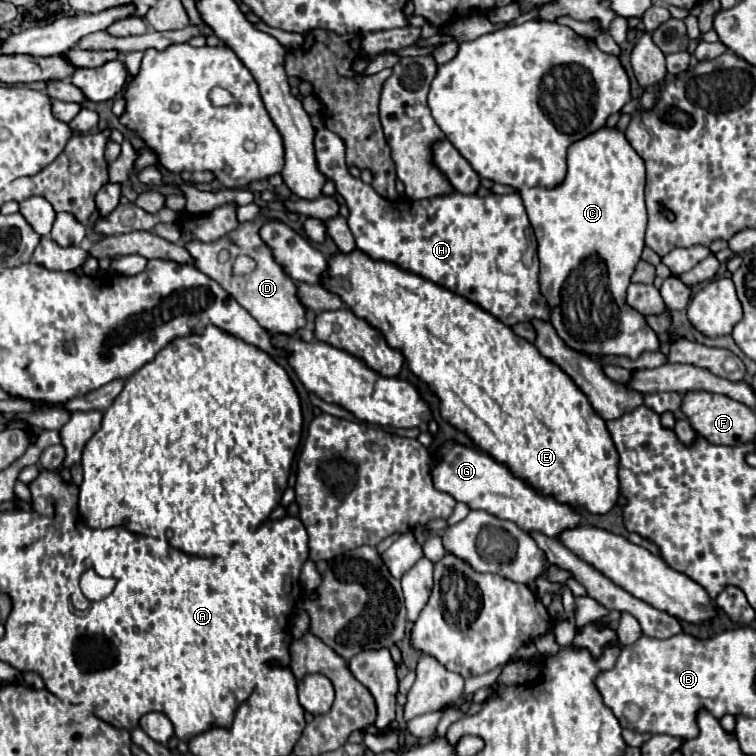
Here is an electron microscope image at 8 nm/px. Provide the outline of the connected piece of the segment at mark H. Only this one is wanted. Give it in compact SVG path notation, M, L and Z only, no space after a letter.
M319 129L315 135L315 159L319 171L325 179L335 183L335 191L345 199L349 207L349 229L355 237L357 249L367 253L371 259L381 259L399 265L405 271L417 273L453 293L459 293L473 301L475 305L489 311L505 325L515 325L519 321L531 321L533 317L547 321L549 307L539 293L539 261L537 261L537 243L533 227L527 219L525 207L517 193L509 195L463 195L463 193L449 193L439 195L433 199L399 199L387 201L383 199L371 185L355 179L347 165L345 165L345 145L343 141L329 129Z

